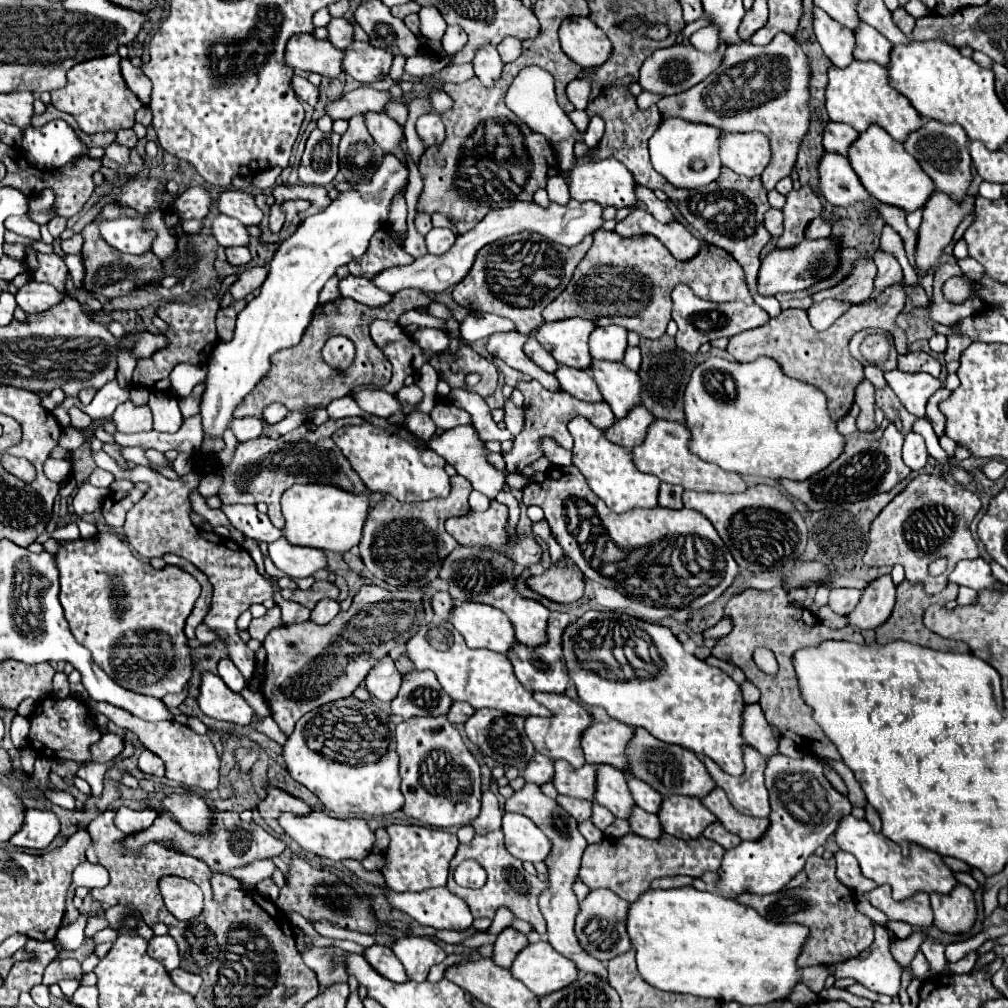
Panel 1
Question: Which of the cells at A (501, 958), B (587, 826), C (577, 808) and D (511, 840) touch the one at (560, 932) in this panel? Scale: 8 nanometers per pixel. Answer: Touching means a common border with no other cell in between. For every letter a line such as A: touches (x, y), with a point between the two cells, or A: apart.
A: apart
B: touches (581, 834)
C: touches (566, 811)
D: touches (538, 827)

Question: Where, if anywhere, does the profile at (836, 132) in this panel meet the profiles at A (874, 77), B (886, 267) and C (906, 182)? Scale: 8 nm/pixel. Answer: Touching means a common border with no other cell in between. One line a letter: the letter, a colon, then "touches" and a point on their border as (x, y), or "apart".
A: touches (847, 124)
B: apart
C: touches (851, 144)

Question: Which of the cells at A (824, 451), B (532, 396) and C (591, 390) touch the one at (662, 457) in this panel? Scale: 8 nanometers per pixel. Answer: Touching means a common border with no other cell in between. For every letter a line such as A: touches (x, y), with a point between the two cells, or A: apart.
A: touches (708, 461)
B: apart
C: apart

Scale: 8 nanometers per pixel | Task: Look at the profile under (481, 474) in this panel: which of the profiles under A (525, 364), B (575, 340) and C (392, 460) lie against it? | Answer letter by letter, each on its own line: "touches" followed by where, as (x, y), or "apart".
A: apart
B: apart
C: touches (438, 453)

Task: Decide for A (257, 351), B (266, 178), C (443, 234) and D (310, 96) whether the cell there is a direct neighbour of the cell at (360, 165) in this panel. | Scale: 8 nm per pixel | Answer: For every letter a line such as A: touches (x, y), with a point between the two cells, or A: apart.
A: touches (372, 172)
B: apart
C: apart
D: apart

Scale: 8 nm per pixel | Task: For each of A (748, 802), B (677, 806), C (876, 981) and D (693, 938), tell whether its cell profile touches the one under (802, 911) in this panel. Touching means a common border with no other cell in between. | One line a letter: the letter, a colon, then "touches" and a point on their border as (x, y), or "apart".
A: apart
B: apart
C: touches (857, 955)
D: touches (780, 922)

